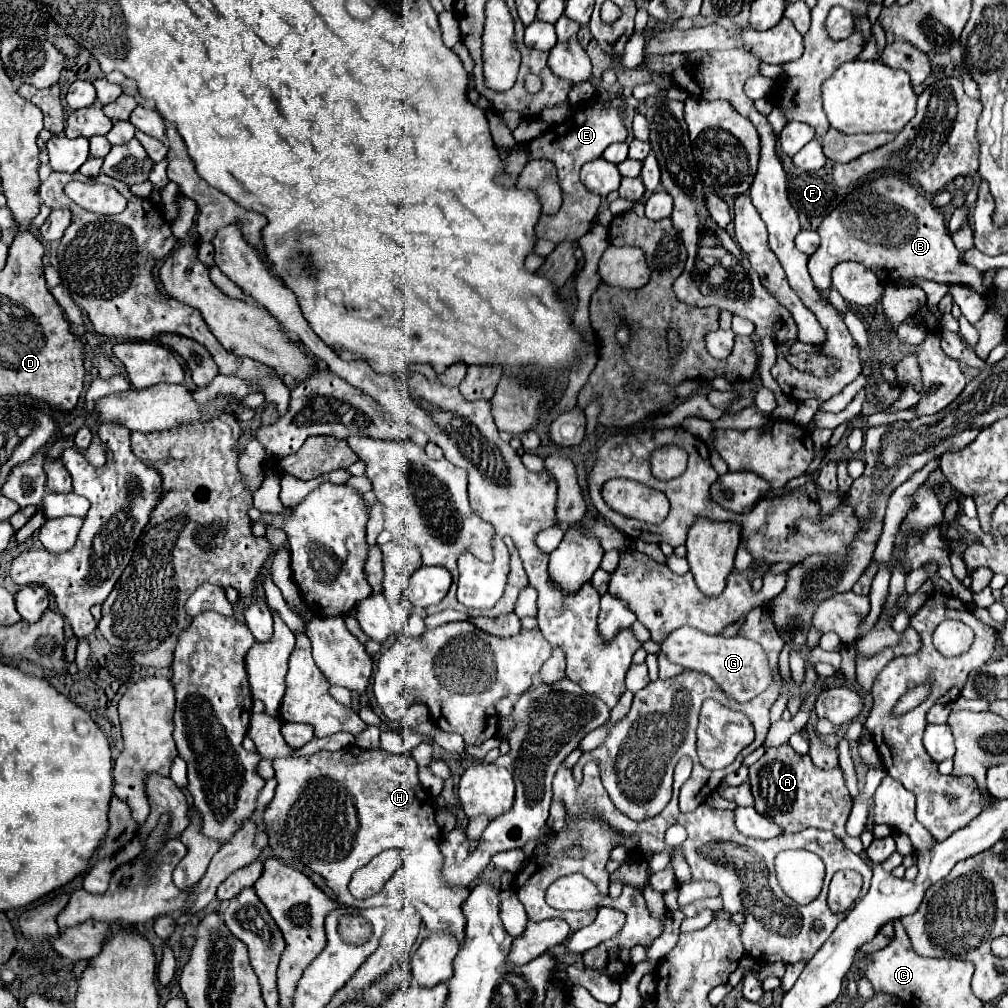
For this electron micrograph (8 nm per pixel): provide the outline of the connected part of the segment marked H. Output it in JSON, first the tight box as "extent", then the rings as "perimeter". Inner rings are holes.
{"extent":[263,745,469,943],"perimeter":[[[357,745],[343,747],[339,751],[317,751],[307,757],[289,757],[289,759],[275,759],[275,797],[263,813],[265,831],[269,835],[269,847],[273,849],[275,857],[283,863],[303,863],[311,871],[319,873],[327,887],[335,893],[337,901],[349,907],[393,907],[395,901],[413,901],[423,923],[427,929],[443,929],[457,937],[463,943],[465,931],[465,915],[461,911],[461,903],[467,899],[469,889],[459,889],[443,883],[439,879],[439,869],[443,863],[443,855],[439,853],[439,831],[435,825],[435,799],[421,789],[417,779],[415,759],[411,753],[403,755],[387,755],[381,749],[363,749]],[[385,849],[405,849],[405,865],[397,869],[383,887],[381,895],[369,897],[365,901],[357,901],[351,897],[347,883],[351,875],[367,865],[375,855]]]}

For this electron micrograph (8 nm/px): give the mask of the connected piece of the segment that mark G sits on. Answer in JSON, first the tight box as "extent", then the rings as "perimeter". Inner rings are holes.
{"extent":[659,627,773,703],"perimeter":[[[679,627],[659,643],[659,649],[661,653],[665,653],[665,657],[671,663],[711,675],[719,683],[719,687],[723,687],[723,691],[739,703],[757,697],[761,691],[767,689],[767,685],[773,679],[767,665],[767,655],[757,643],[749,639],[739,639],[739,637],[727,639],[721,635],[705,635],[693,627]]]}

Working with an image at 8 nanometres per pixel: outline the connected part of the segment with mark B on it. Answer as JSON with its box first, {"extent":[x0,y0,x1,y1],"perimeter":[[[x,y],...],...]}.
{"extent":[809,175,983,291],"perimeter":[[[881,175],[859,183],[839,207],[835,207],[819,225],[821,245],[809,257],[809,273],[819,291],[831,287],[831,269],[841,261],[857,261],[871,269],[883,285],[899,279],[921,277],[937,283],[961,283],[983,291],[981,273],[975,267],[959,263],[959,251],[945,229],[945,219],[927,197],[915,191],[909,181],[897,175]]]}

